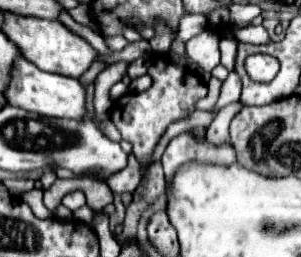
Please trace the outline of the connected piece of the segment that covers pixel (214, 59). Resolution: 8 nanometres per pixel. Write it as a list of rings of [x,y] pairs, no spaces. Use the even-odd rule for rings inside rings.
[[[204,30],[202,34],[194,36],[186,42],[186,52],[192,60],[196,60],[204,70],[212,70],[220,64],[220,52],[218,52],[218,36],[212,30]]]

